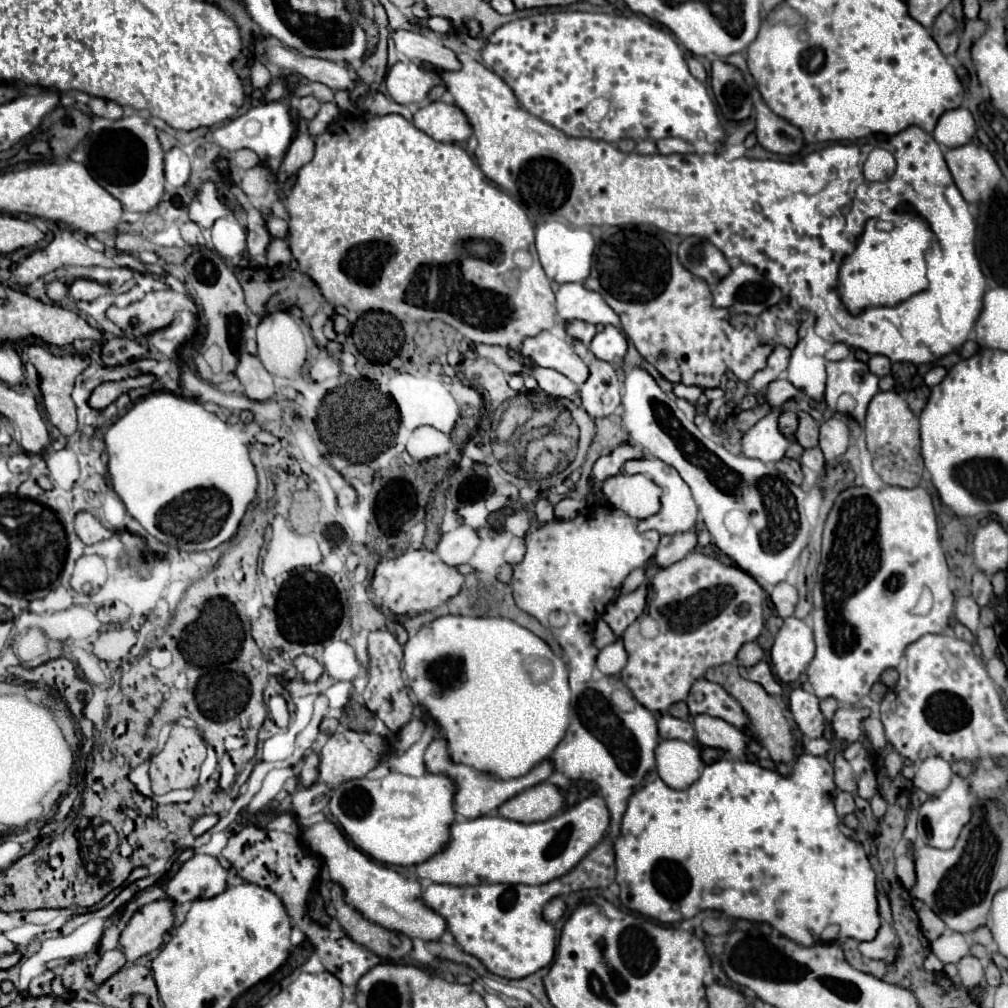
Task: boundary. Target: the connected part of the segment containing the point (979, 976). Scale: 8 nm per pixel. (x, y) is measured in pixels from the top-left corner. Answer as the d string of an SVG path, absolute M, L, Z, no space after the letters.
M965 956L957 962L959 968L959 982L967 992L975 992L977 984L983 984L983 966L977 958Z

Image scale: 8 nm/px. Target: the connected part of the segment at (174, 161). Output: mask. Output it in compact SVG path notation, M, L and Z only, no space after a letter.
M179 146L171 148L165 154L165 180L171 186L185 186L189 170L191 170L191 160Z

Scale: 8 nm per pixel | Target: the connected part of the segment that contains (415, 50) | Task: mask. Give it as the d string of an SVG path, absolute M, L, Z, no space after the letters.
M393 30L391 38L395 42L395 48L415 64L421 64L425 68L457 70L455 52L441 46L439 40L431 40L433 36L423 36L411 30Z

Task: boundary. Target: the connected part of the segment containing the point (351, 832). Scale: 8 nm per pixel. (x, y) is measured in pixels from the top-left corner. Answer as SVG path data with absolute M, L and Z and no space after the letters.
M391 772L381 780L357 778L343 782L341 786L331 790L329 810L339 820L351 842L373 860L395 866L415 866L429 860L449 842L449 824L455 818L453 814L453 784L449 778L441 778L441 774L423 774L421 778L405 776L399 772Z

